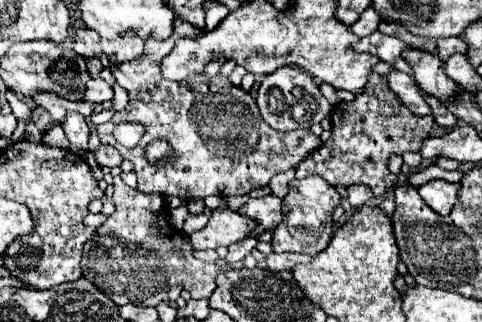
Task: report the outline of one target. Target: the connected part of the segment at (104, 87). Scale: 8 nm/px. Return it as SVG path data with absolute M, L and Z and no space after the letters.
M91 79L85 87L83 99L89 103L103 103L103 101L111 101L113 99L113 89L103 81L103 79Z

